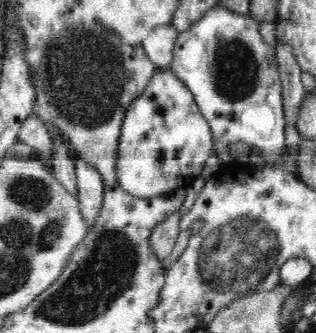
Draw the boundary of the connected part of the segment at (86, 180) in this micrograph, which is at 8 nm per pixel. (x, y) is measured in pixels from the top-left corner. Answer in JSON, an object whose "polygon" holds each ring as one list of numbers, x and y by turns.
{"polygon":[[74,159,77,180,77,201,87,225,93,226,101,211,105,186,97,169,89,167,85,160]]}

